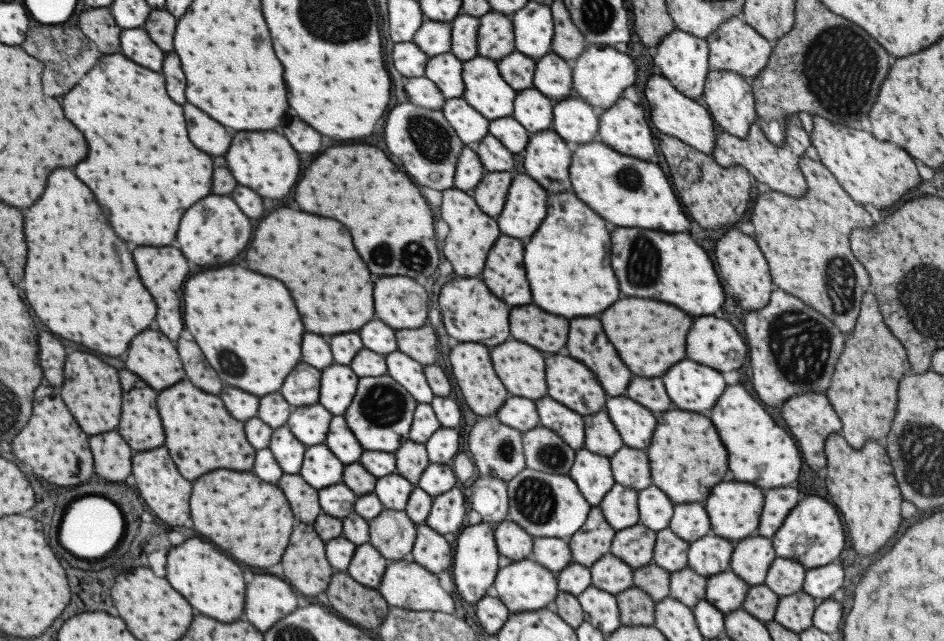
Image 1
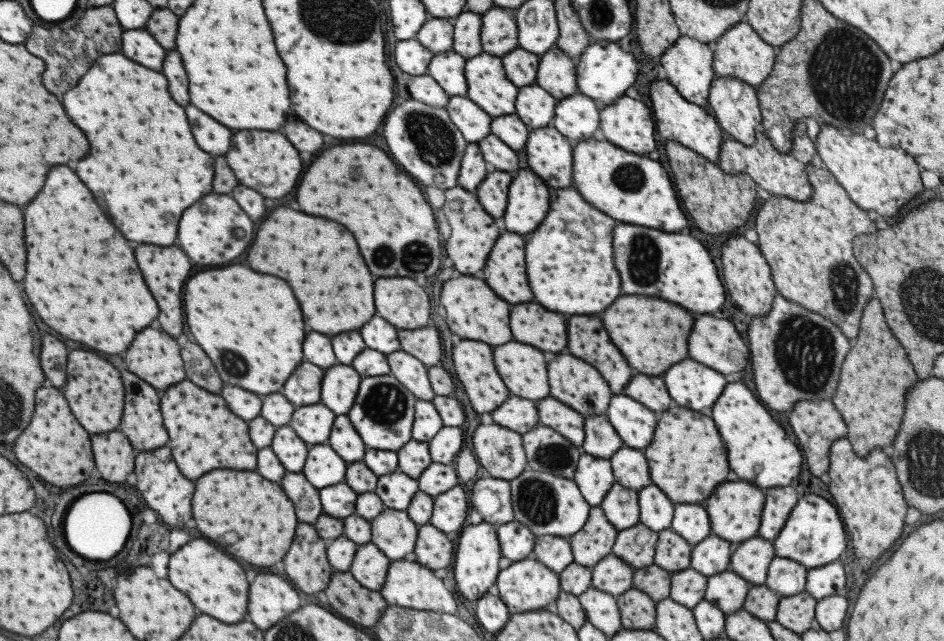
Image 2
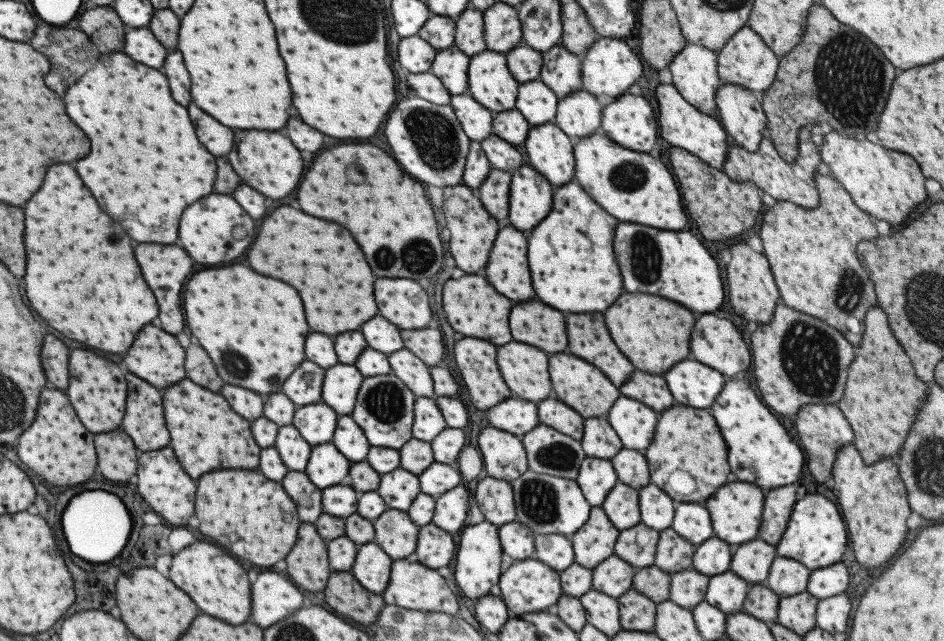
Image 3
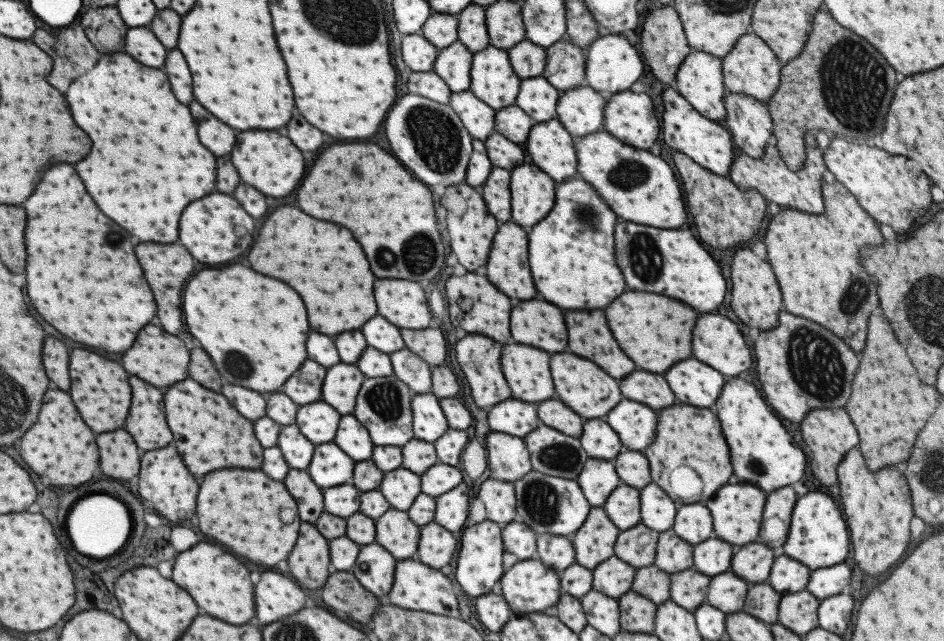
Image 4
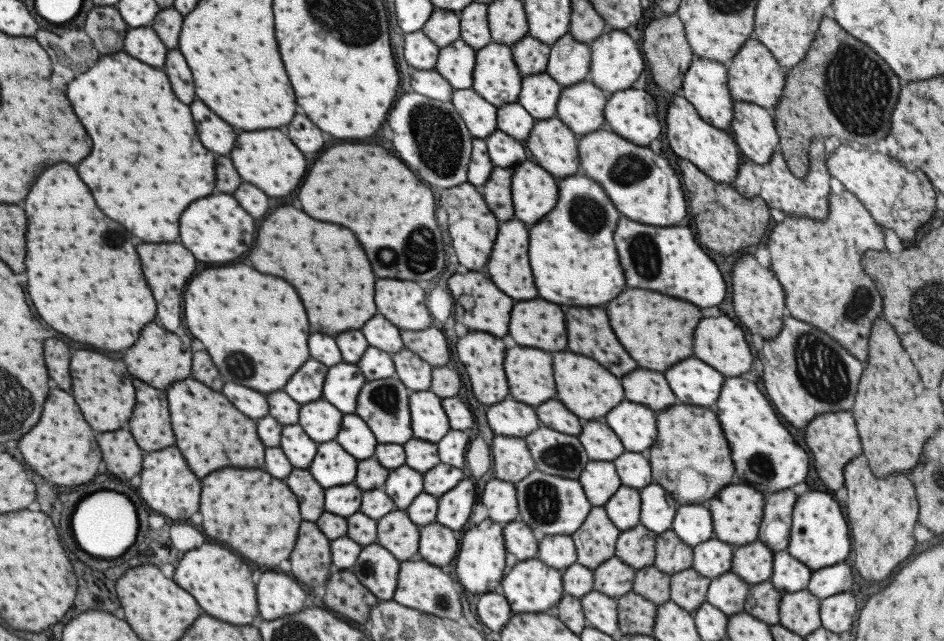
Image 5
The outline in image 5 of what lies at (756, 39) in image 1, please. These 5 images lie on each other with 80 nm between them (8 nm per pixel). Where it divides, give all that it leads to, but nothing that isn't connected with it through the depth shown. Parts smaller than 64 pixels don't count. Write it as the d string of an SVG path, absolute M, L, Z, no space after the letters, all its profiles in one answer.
M750 36L725 67L728 91L732 100L752 102L768 112L773 110L784 89L786 76L785 71L777 64L777 61L765 46Z

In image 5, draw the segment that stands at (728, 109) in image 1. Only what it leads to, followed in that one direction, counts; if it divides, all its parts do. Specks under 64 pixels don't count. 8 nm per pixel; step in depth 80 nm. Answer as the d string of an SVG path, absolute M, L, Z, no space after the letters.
M732 100L733 118L730 122L729 133L735 141L736 147L743 159L748 159L755 164L767 164L772 153L778 148L778 134L774 127L771 112L752 102Z

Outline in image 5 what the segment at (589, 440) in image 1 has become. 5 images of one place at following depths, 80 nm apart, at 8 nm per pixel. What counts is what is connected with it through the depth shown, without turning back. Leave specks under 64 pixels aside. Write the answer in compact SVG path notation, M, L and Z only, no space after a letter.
M585 422L581 434L576 436L581 442L588 460L612 462L624 451L617 436L601 422Z

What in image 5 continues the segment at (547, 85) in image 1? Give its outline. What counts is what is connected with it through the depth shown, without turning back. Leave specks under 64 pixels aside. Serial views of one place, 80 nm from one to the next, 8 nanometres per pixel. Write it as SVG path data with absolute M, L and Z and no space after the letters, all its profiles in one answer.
M569 33L564 34L550 47L544 72L561 87L577 84L588 76L590 56L588 45L575 42Z

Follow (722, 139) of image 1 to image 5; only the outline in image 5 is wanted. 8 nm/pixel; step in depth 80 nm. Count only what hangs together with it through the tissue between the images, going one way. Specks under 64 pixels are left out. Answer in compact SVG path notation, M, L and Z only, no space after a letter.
M814 138L808 151L809 168L805 178L795 178L788 169L779 150L772 153L767 164L755 164L748 159L742 159L738 166L732 187L743 197L761 198L768 208L777 208L785 215L805 216L809 219L824 220L828 215L828 194L830 174L826 169L828 155L823 149L821 139Z

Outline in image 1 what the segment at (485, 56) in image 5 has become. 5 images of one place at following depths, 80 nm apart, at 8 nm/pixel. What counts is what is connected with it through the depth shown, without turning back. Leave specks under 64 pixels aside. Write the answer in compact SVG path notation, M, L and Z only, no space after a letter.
M475 55L462 62L464 91L461 97L489 121L511 117L513 90L499 74L497 63L490 58Z

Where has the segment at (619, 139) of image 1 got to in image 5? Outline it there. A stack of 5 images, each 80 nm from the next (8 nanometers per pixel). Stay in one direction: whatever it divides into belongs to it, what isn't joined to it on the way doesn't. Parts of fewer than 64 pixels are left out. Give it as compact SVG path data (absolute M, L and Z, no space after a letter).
M629 87L611 93L604 106L604 119L609 131L637 146L647 147L661 132L655 100L644 89Z

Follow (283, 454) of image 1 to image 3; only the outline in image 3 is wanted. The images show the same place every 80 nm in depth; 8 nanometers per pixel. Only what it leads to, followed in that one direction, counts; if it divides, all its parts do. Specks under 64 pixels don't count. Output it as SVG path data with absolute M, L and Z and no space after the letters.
M292 424L278 427L273 448L279 453L280 459L287 470L304 472L312 446L308 442L305 442L304 438L301 438L301 435Z

